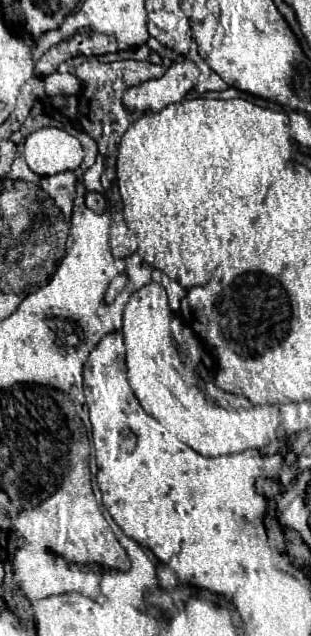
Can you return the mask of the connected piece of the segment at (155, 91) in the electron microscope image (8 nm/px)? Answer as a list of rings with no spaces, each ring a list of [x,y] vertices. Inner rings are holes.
[[[175,62],[171,64],[163,76],[145,80],[139,86],[131,86],[123,94],[123,104],[129,110],[137,110],[141,114],[159,112],[167,104],[181,102],[191,86],[197,82],[199,68],[191,62]]]

